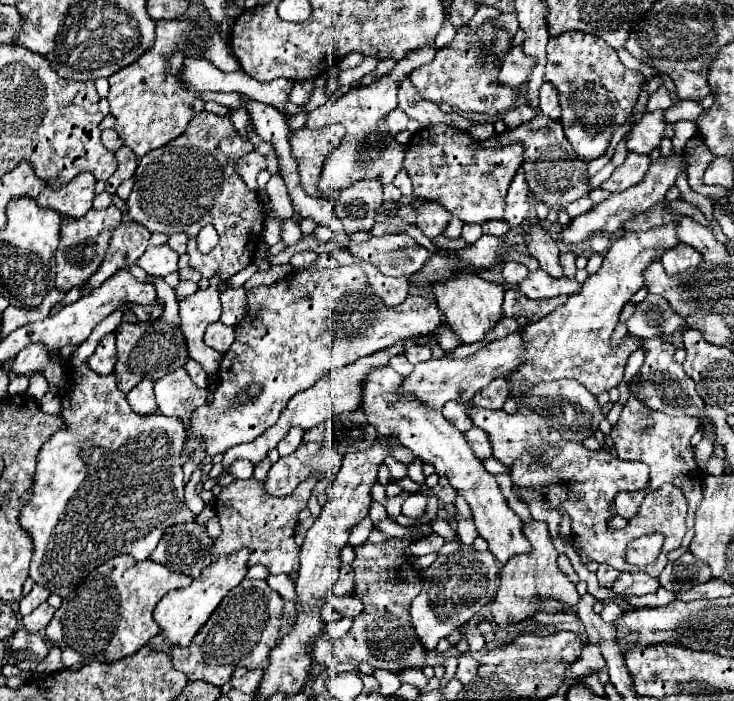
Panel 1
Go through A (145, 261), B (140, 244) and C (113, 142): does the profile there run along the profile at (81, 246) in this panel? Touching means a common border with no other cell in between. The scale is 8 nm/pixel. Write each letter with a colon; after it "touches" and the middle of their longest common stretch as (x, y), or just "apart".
A: apart
B: touches (105, 253)
C: apart

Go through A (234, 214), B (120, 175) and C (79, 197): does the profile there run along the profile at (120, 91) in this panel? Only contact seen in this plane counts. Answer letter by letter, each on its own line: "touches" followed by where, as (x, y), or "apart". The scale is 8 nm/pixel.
A: touches (174, 137)
B: touches (131, 151)
C: apart

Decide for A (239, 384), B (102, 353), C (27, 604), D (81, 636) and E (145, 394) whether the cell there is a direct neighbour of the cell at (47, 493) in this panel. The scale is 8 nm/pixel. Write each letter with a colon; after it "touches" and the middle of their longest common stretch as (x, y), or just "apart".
A: touches (185, 441)
B: touches (96, 373)
C: touches (43, 587)
D: touches (104, 563)
E: touches (135, 411)

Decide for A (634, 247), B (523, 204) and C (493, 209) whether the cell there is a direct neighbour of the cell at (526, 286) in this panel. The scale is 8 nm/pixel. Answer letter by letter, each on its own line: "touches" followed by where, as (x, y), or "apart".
A: touches (576, 291)
B: apart
C: apart

